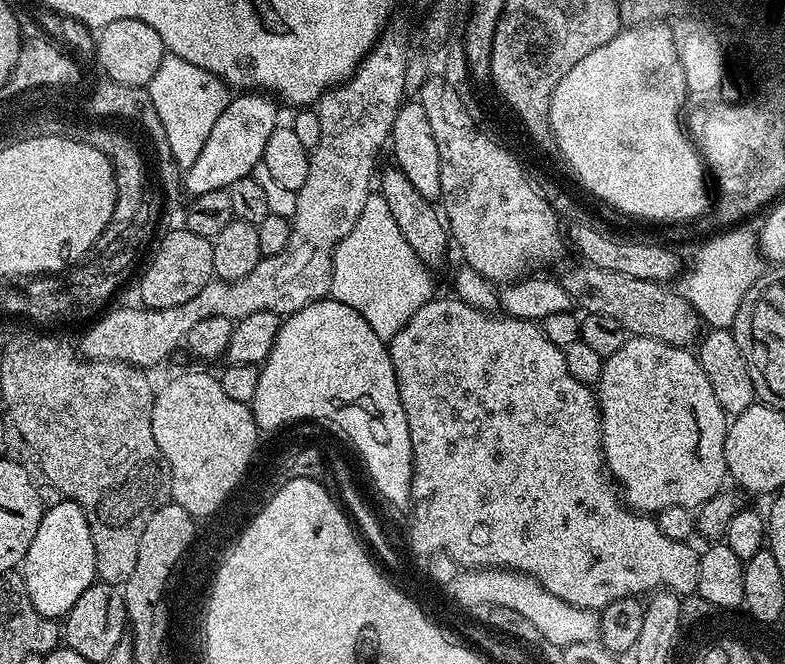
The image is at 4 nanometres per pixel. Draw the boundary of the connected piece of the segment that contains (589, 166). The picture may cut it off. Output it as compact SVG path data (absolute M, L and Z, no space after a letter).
M655 22L640 27L625 27L616 33L610 42L598 46L554 90L550 98L550 114L548 115L548 125L552 128L552 139L555 147L560 147L562 155L568 159L570 167L576 171L576 176L597 196L600 200L605 200L608 204L613 204L620 212L625 212L628 216L641 216L644 220L660 220L659 222L683 222L685 220L695 220L697 216L704 215L710 204L710 188L704 185L706 180L706 168L702 163L696 145L692 143L685 125L682 123L682 113L685 111L684 99L689 99L690 93L687 88L687 80L683 74L683 68L679 62L679 56L672 41L672 30L667 23Z

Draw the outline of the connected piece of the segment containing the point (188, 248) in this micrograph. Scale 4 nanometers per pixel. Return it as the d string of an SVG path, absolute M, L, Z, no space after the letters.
M186 226L182 228L172 228L164 237L159 237L160 245L156 248L156 253L152 256L152 261L144 268L144 277L140 280L140 300L139 303L145 308L169 308L170 306L180 306L182 302L190 302L202 286L209 284L215 277L214 270L214 250L212 240L202 234L194 234Z

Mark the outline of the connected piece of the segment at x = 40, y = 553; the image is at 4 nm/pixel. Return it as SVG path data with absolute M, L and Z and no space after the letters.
M61 499L59 504L53 504L47 509L42 518L42 522L38 526L38 534L34 534L34 542L30 542L30 550L26 550L24 555L24 563L22 565L22 575L26 582L26 594L30 598L30 602L34 602L34 610L38 610L38 614L43 616L51 616L53 618L63 618L68 615L68 611L74 606L74 602L78 602L78 598L82 598L82 594L92 584L97 583L96 559L94 558L94 538L90 538L90 526L86 514L72 500Z

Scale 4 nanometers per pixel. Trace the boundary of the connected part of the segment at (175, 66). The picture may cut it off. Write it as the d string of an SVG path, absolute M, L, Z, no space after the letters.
M165 54L162 58L162 66L154 70L154 78L150 78L147 89L151 111L156 112L162 122L164 140L170 146L170 154L174 154L181 169L187 170L194 166L202 146L206 146L206 137L210 130L214 130L214 122L218 122L222 110L226 110L230 89L223 80L202 70L202 66L194 66L194 62L186 62L186 58L171 54Z

